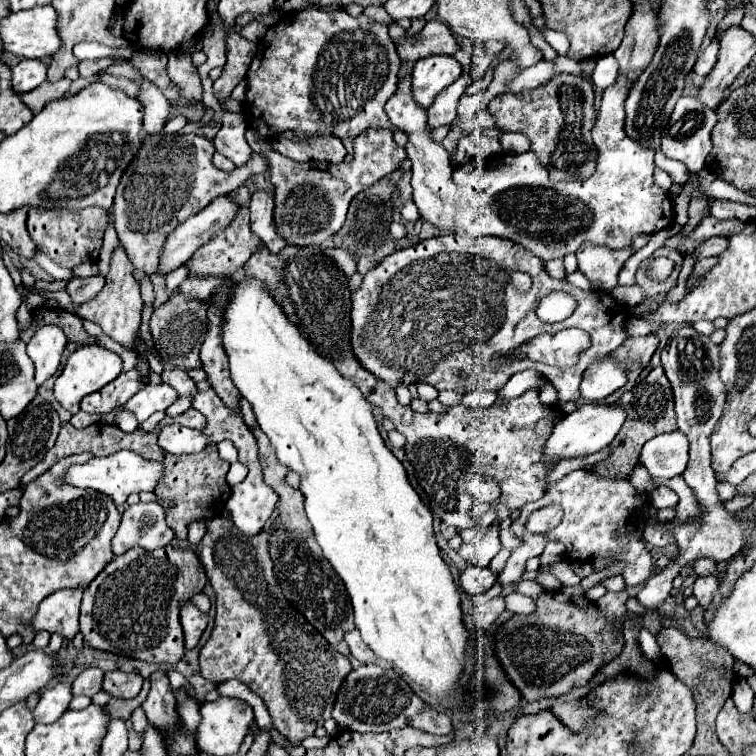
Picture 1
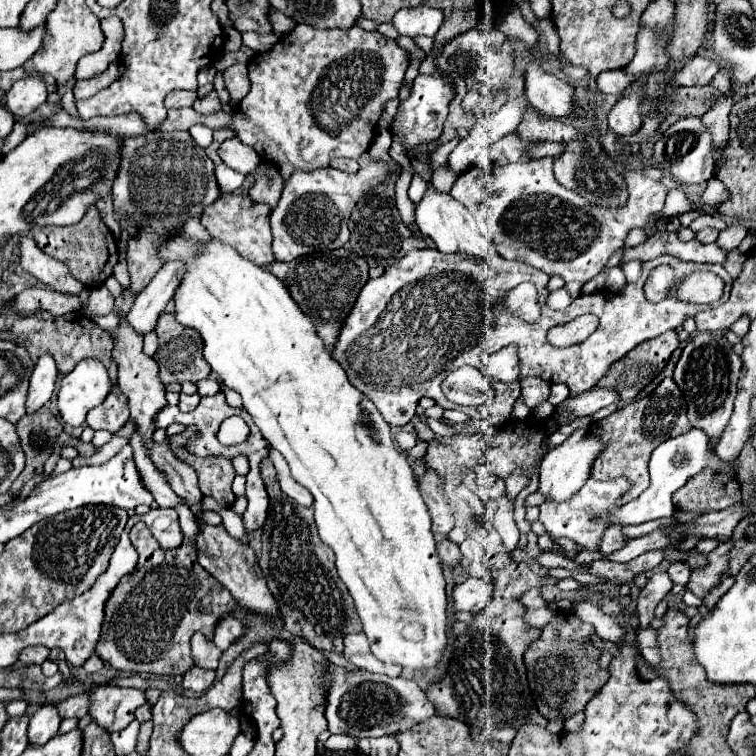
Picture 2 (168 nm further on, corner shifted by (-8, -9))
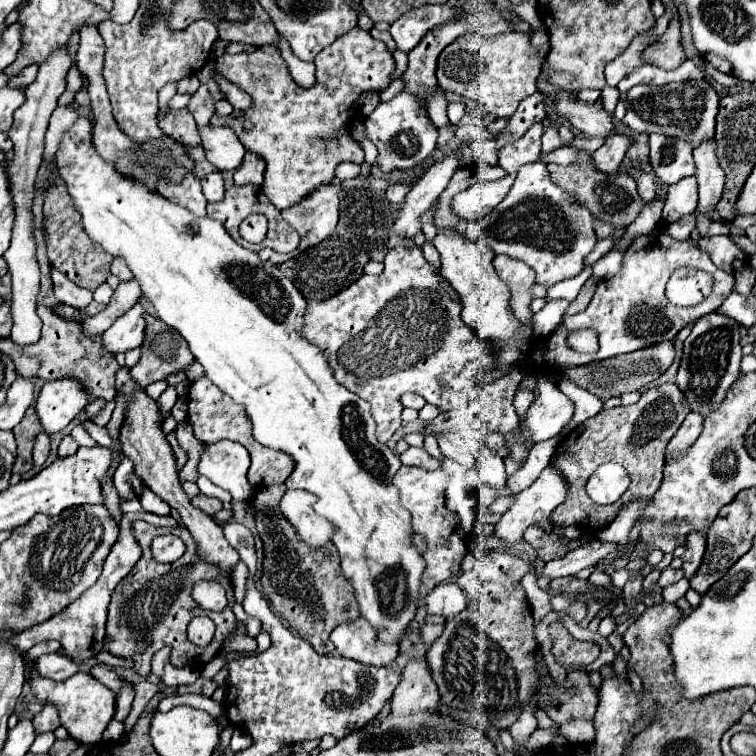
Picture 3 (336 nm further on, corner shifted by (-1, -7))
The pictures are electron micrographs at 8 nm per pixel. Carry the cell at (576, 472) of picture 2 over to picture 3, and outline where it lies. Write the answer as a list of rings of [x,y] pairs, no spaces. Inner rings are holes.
[[[548,465],[528,489],[524,489],[522,493],[516,495],[514,505],[496,523],[494,535],[498,539],[502,539],[502,541],[516,543],[516,541],[522,539],[522,533],[526,531],[528,525],[542,525],[544,529],[552,529],[552,525],[550,525],[550,513],[566,499],[566,493],[568,493],[568,481],[564,479],[564,475],[554,465]]]

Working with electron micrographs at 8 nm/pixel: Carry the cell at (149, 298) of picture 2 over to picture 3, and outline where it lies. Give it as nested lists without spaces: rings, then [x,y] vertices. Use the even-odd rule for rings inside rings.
[[[142,299],[130,307],[122,317],[114,321],[104,331],[104,347],[108,353],[126,353],[128,349],[140,347],[144,341],[144,331],[146,331],[146,321],[144,321],[144,305]]]

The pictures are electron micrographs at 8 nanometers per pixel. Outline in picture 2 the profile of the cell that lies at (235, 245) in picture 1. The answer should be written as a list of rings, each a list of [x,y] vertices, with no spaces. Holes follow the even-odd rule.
[[[231,193],[231,195],[223,195],[221,199],[217,199],[213,205],[209,205],[203,213],[201,223],[207,227],[207,231],[211,233],[213,239],[219,239],[227,245],[231,245],[233,249],[239,251],[239,255],[243,255],[245,259],[257,263],[257,265],[267,265],[273,263],[273,251],[271,251],[271,225],[269,225],[269,213],[273,209],[265,203],[253,203],[249,195],[241,195],[241,193]]]

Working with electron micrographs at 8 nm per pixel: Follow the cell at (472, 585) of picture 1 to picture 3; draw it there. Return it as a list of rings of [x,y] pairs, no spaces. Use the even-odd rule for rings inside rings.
[[[442,583],[428,593],[426,607],[430,615],[454,617],[468,607],[468,593],[458,583]]]

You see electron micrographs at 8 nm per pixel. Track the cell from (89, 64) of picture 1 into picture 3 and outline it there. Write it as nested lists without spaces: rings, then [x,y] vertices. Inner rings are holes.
[[[70,67],[68,75],[66,75],[66,91],[76,93],[80,87],[82,87],[82,77],[80,77],[80,71],[78,71],[76,67]]]

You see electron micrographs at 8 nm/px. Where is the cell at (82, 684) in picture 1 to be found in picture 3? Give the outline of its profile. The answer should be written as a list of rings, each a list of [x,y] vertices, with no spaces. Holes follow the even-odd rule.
[[[46,703],[44,709],[38,715],[34,715],[34,727],[36,727],[36,733],[44,733],[44,731],[58,729],[60,727],[58,709],[52,703]]]

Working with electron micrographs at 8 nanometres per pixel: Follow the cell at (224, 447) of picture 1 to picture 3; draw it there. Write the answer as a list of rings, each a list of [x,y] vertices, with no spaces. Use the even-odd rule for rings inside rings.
[[[218,441],[206,445],[198,463],[198,473],[208,477],[218,487],[232,493],[234,501],[244,501],[252,495],[252,487],[246,479],[250,467],[250,455],[246,447],[236,441]]]

